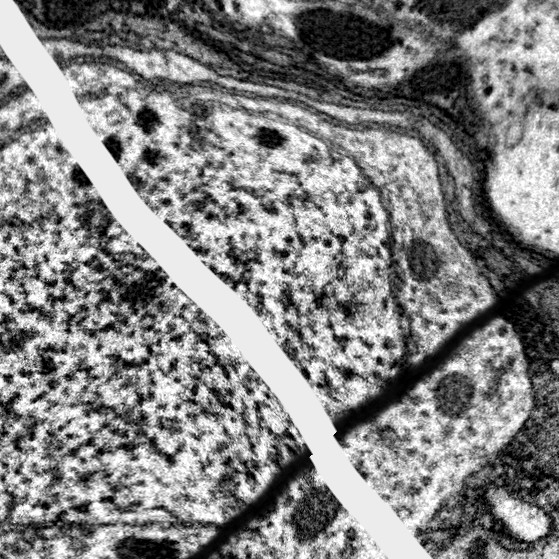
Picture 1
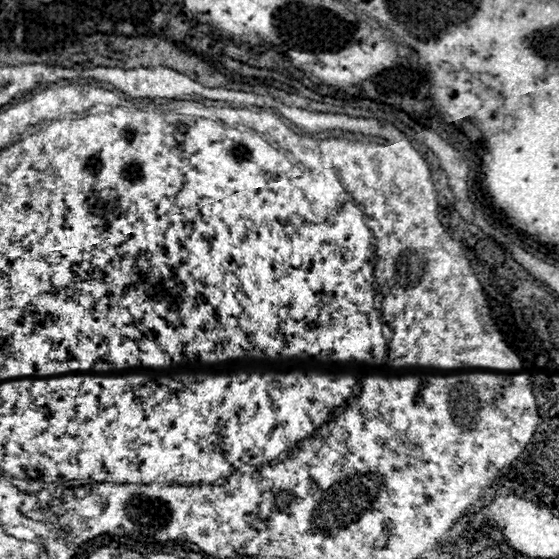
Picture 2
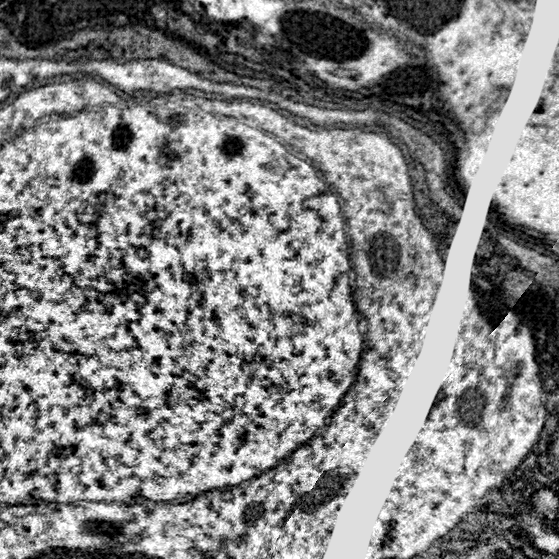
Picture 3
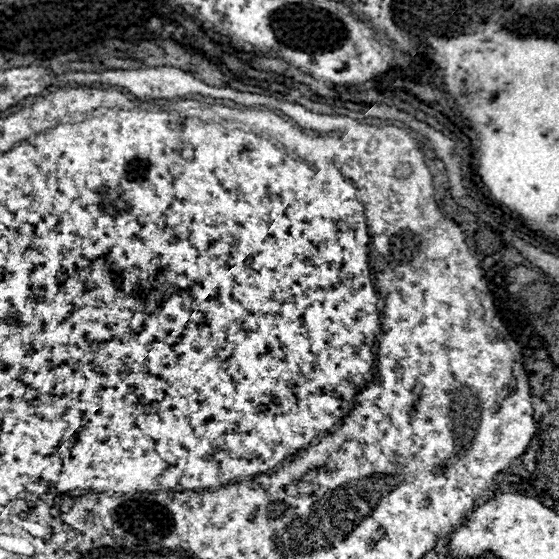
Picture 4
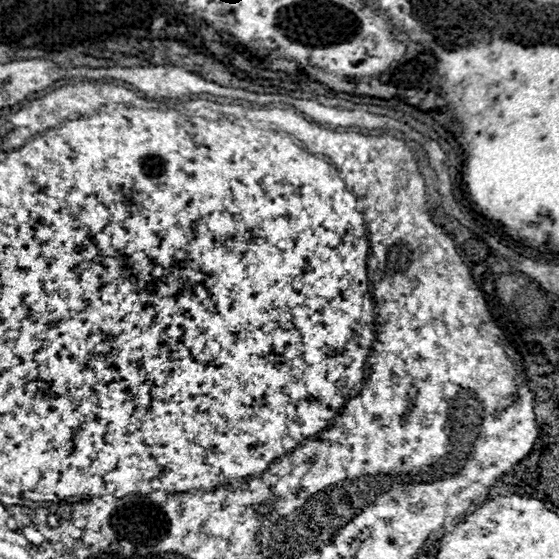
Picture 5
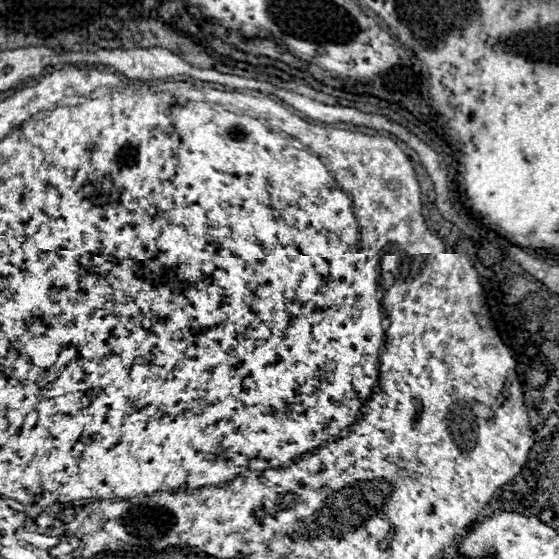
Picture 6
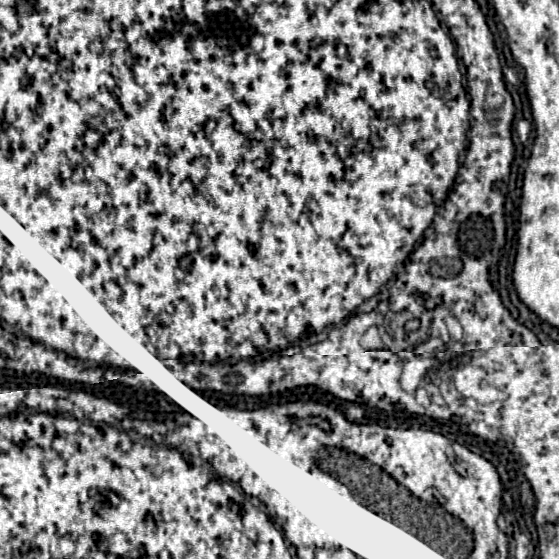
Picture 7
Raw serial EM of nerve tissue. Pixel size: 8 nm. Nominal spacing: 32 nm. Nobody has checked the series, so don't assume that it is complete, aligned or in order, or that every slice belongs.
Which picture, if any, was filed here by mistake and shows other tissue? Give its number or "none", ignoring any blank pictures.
7

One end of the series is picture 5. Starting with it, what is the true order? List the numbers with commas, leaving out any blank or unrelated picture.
5, 4, 6, 2, 1, 3

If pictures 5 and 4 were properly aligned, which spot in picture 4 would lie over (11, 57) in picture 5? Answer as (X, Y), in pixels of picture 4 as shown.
(5, 66)

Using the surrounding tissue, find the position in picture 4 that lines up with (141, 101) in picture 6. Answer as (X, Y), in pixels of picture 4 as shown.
(150, 118)

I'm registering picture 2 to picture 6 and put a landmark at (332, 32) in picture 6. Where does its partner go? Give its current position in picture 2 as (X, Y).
(322, 39)

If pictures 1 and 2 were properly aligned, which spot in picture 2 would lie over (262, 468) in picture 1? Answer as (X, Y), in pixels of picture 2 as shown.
(255, 414)

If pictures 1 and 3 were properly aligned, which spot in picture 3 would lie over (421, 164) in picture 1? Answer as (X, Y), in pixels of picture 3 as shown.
(386, 160)

